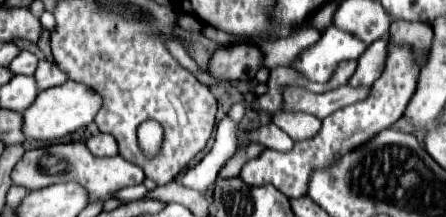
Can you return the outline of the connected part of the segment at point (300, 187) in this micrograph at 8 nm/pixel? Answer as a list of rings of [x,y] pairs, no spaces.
[[[390,45],[386,69],[380,75],[380,79],[372,85],[372,93],[366,101],[358,101],[354,105],[334,111],[332,115],[328,115],[324,119],[318,135],[314,135],[312,139],[306,139],[306,141],[296,141],[294,147],[286,153],[264,149],[256,159],[246,161],[246,165],[242,167],[238,177],[254,187],[270,183],[278,191],[282,191],[288,199],[304,197],[306,189],[308,189],[310,173],[330,167],[330,163],[338,161],[338,157],[344,157],[346,153],[350,153],[350,149],[356,149],[358,145],[364,145],[366,141],[370,141],[370,137],[374,137],[382,129],[388,129],[404,115],[404,109],[416,91],[418,73],[420,71],[414,63],[412,49]]]

